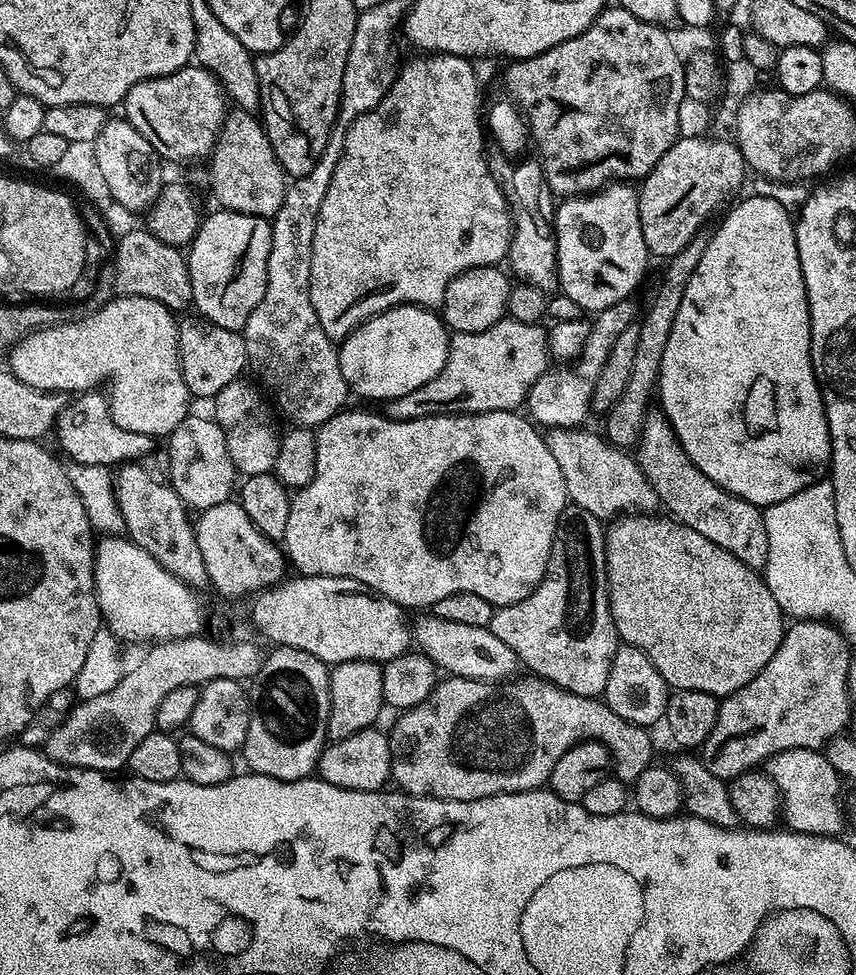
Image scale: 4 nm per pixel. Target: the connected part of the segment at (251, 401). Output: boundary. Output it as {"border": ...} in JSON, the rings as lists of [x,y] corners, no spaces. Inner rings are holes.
{"border":[[[245,379],[235,380],[213,397],[213,417],[224,432],[227,452],[237,471],[245,477],[272,472],[280,449],[280,432],[272,418],[271,405],[265,395]]]}

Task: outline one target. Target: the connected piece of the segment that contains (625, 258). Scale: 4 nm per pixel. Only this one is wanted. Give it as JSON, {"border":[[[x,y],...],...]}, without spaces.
{"border":[[[613,182],[605,184],[603,188],[582,196],[573,196],[564,198],[555,205],[554,208],[554,231],[556,234],[556,278],[558,288],[561,293],[570,298],[574,298],[574,302],[578,302],[578,306],[585,312],[591,314],[599,314],[605,312],[610,306],[614,306],[618,302],[629,299],[633,295],[632,291],[640,284],[640,279],[644,276],[644,271],[648,268],[648,260],[650,261],[650,253],[646,246],[646,238],[642,238],[642,222],[638,214],[638,202],[640,197],[637,189],[628,182]]]}

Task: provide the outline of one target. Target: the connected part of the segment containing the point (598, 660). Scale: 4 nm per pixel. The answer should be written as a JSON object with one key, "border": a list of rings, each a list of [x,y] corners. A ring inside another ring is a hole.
{"border":[[[571,502],[568,503],[562,510],[562,514],[558,518],[558,526],[554,530],[554,546],[550,550],[546,574],[542,578],[542,582],[526,598],[522,598],[513,604],[499,605],[499,607],[493,611],[492,620],[487,626],[494,634],[494,638],[506,642],[506,646],[510,646],[510,650],[514,650],[517,661],[519,661],[523,667],[525,664],[525,666],[532,671],[531,675],[533,677],[547,680],[549,684],[557,684],[560,688],[565,688],[570,694],[590,696],[593,698],[600,698],[604,695],[604,691],[606,690],[606,678],[610,678],[610,662],[614,658],[618,647],[614,618],[610,614],[610,606],[608,605],[608,567],[606,566],[606,554],[604,553],[605,531],[605,525],[594,514],[590,514],[590,510],[582,510],[582,506]]]}

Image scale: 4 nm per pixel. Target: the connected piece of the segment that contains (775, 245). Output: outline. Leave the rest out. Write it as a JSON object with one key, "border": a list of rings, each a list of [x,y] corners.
{"border":[[[748,196],[741,204],[735,204],[731,205],[732,209],[729,207],[723,213],[724,221],[717,226],[716,233],[711,233],[702,254],[702,262],[698,262],[694,274],[690,274],[690,282],[686,282],[686,294],[682,294],[682,306],[678,306],[678,318],[674,318],[674,330],[670,330],[670,342],[666,342],[666,354],[662,354],[658,404],[660,400],[659,407],[670,422],[674,434],[680,439],[681,446],[694,462],[694,466],[698,466],[698,470],[706,474],[706,478],[746,502],[767,506],[798,494],[829,471],[832,463],[832,439],[820,383],[812,369],[812,323],[808,313],[808,295],[802,278],[802,266],[798,258],[793,213],[791,216],[772,196]]]}

